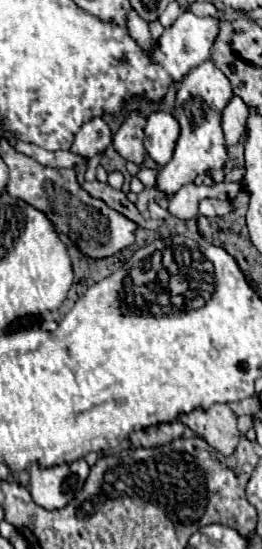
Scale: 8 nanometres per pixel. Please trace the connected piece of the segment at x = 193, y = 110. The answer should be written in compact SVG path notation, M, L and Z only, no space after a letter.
M211 59L197 65L197 69L191 69L187 77L183 79L179 91L177 91L177 103L175 103L175 119L181 125L181 137L175 147L173 159L161 167L161 173L157 175L157 189L165 195L177 193L185 183L195 181L199 173L223 167L227 161L227 149L221 133L221 111L231 99L233 91L229 85L229 79L217 65L213 65Z

